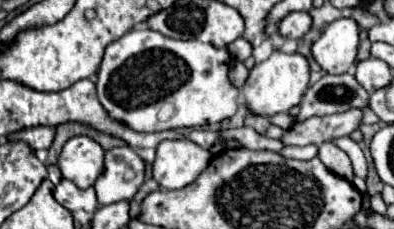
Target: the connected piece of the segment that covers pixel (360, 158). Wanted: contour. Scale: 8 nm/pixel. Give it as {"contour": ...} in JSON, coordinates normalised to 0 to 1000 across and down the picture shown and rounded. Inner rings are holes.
{"contour":[[[876,594],[858,607],[853,633],[871,646],[871,659],[876,659],[891,694],[898,764],[929,782],[934,755],[931,707],[909,624],[898,620],[886,594]]]}

